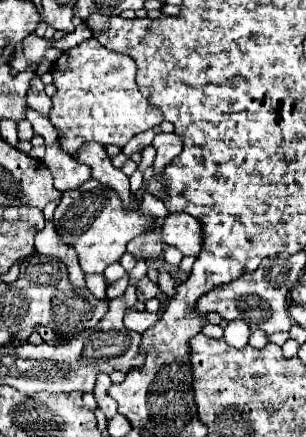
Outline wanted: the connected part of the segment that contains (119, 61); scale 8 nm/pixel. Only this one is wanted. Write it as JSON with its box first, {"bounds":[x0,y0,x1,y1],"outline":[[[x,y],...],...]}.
{"bounds":[50,41,162,157],"outline":[[[82,41],[78,47],[68,49],[62,53],[62,57],[54,65],[54,85],[58,93],[52,97],[52,111],[50,111],[50,121],[58,131],[58,145],[62,151],[66,151],[70,157],[76,157],[78,149],[84,143],[100,143],[100,145],[126,145],[132,137],[138,133],[152,129],[160,125],[162,113],[158,107],[148,103],[148,99],[142,97],[138,85],[136,85],[136,63],[132,57],[116,53],[116,51],[106,51],[98,41]]]}

